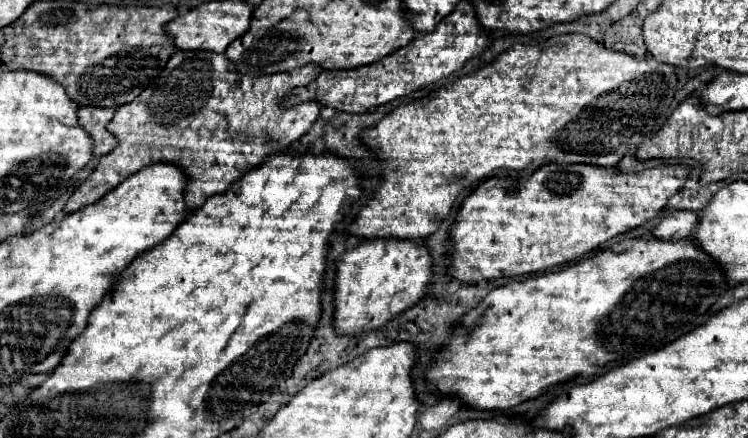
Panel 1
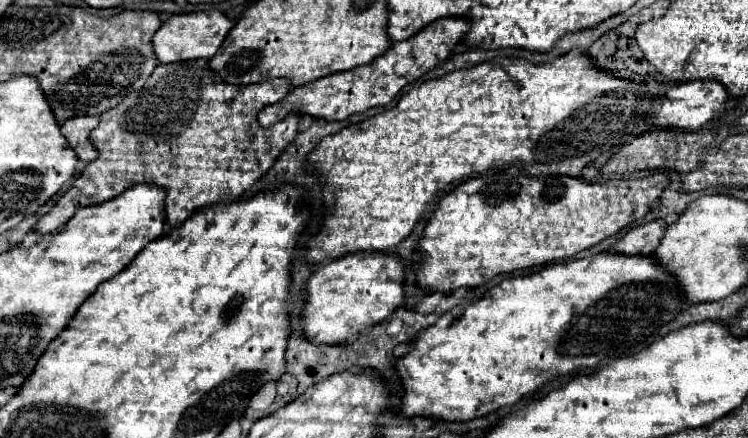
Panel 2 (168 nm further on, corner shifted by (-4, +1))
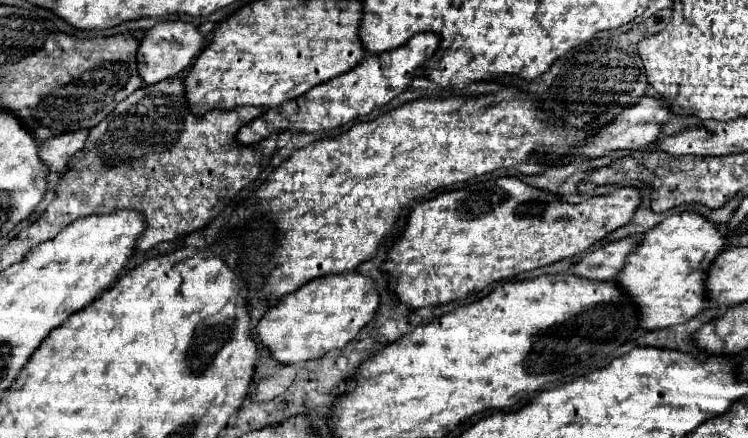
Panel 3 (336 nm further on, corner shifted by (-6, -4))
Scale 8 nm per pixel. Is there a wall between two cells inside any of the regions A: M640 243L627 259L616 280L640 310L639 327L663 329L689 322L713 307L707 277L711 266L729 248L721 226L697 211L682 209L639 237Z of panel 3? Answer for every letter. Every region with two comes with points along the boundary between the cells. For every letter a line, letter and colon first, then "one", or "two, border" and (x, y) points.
A: one

